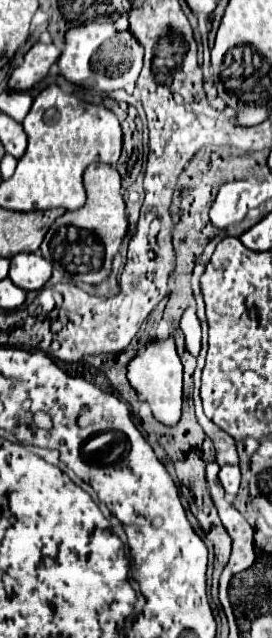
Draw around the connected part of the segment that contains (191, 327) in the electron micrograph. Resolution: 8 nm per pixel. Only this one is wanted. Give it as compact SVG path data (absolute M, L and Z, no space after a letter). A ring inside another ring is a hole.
M193 305L185 309L185 313L181 317L181 329L185 333L187 349L197 357L199 349L201 349L201 323L197 319L197 313L195 313Z

